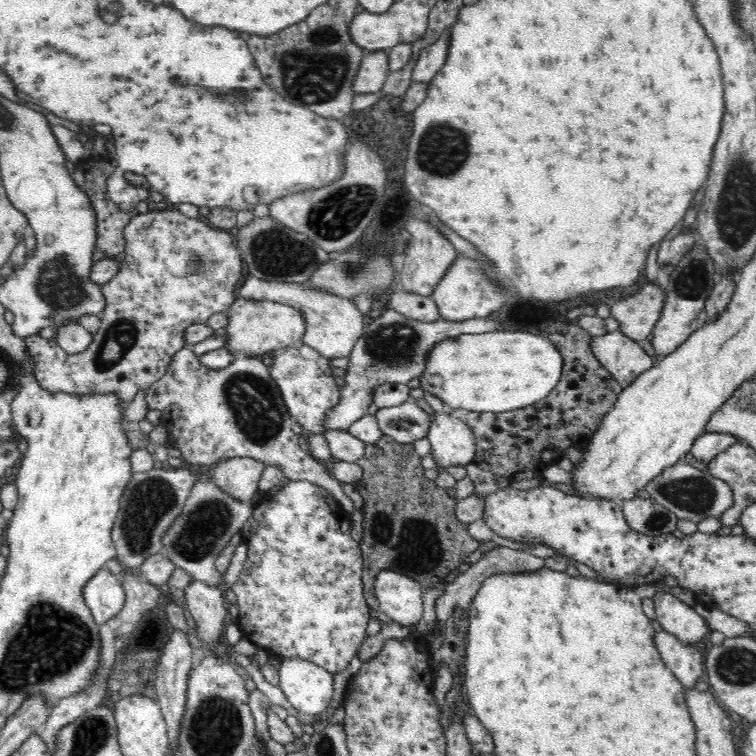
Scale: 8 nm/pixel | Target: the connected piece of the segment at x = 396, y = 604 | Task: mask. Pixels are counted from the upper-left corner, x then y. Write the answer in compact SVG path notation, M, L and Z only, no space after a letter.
M384 570L375 580L375 591L378 601L378 610L389 620L396 621L406 628L414 626L422 614L422 586L414 580L408 580L402 574Z

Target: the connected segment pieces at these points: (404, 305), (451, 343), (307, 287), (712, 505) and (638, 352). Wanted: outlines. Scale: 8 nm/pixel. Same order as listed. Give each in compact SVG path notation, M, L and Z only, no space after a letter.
M395 289L390 294L389 307L412 321L437 322L441 315L432 296L422 296Z
M496 330L484 334L461 334L455 339L440 341L424 356L424 374L420 384L424 390L440 398L451 408L464 408L469 412L508 412L508 410L526 408L544 396L561 380L564 357L556 350L556 345L546 338L534 336L528 332L516 330Z
M249 276L239 290L239 295L243 296L244 300L268 300L296 308L305 317L303 343L316 349L316 352L330 361L334 358L349 358L358 338L364 334L366 318L354 301L328 293L327 290L312 285L311 281L266 281Z
M676 462L674 466L664 468L662 474L646 486L646 490L654 501L665 505L666 510L673 512L678 519L688 520L696 525L706 518L720 519L734 504L734 493L728 483L685 462Z
M620 331L604 336L593 336L590 347L602 366L621 385L628 388L642 373L652 368L655 361L641 347L641 343L628 338Z

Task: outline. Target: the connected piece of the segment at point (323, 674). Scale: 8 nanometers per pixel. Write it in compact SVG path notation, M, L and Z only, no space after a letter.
M282 657L280 662L277 678L288 702L307 720L324 714L334 698L333 674L310 660Z

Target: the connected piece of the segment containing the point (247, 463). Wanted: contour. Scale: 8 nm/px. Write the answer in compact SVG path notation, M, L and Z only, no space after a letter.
M232 456L213 465L212 481L236 500L252 504L264 467L265 463L250 456Z

